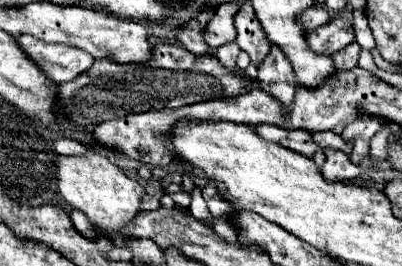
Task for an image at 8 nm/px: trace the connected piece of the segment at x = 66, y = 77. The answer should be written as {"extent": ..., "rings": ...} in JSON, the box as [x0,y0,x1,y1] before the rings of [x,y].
{"extent":[20,35,94,83],"rings":[[[20,35],[20,47],[38,63],[38,67],[56,83],[64,83],[88,71],[94,63],[92,55],[86,51],[78,51],[76,47],[42,43],[32,35]]]}

